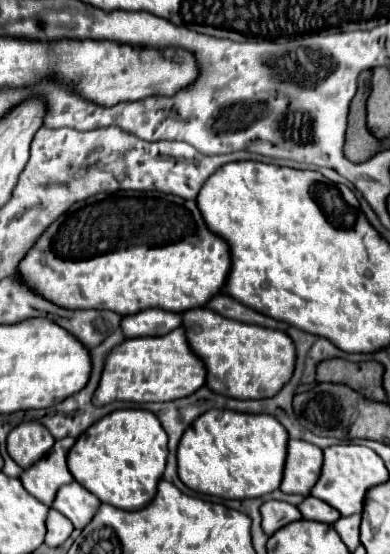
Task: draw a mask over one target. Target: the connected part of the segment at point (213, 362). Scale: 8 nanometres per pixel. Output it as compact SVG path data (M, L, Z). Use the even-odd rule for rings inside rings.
M193 308L181 316L187 330L187 342L193 354L205 362L205 384L213 392L229 398L271 398L291 378L295 366L295 346L285 332L241 324L237 320L223 318L209 308ZM197 318L201 328L199 336L191 332L191 324L197 324Z

